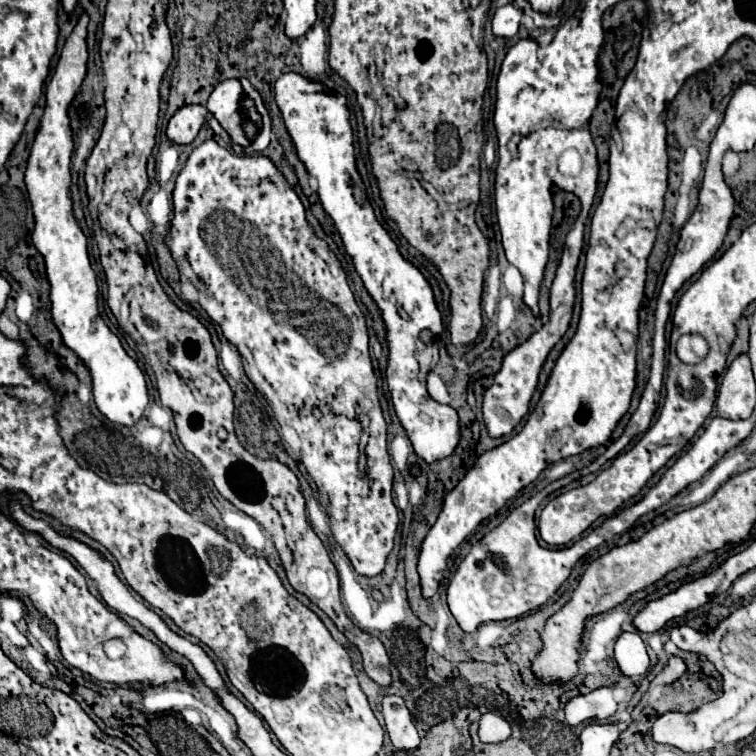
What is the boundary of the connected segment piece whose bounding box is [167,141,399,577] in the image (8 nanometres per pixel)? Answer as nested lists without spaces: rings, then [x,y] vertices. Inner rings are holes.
[[[205,141],[205,143],[201,143],[201,145],[199,145],[199,147],[195,147],[195,149],[193,149],[193,151],[191,151],[191,155],[189,155],[189,159],[187,159],[187,165],[185,165],[185,169],[183,169],[183,171],[181,171],[181,173],[179,173],[179,177],[177,177],[177,183],[175,183],[175,191],[173,191],[173,207],[175,207],[175,217],[173,217],[173,223],[171,223],[171,233],[169,233],[169,235],[167,235],[167,245],[169,245],[169,249],[171,249],[171,255],[173,255],[173,259],[175,259],[175,261],[177,261],[177,267],[179,267],[179,271],[181,271],[181,273],[185,273],[185,275],[187,275],[187,277],[189,277],[189,281],[191,281],[191,283],[193,283],[193,285],[195,285],[195,289],[197,289],[197,291],[199,291],[199,303],[201,303],[201,307],[203,307],[203,309],[205,309],[205,311],[207,311],[207,315],[209,315],[209,317],[211,317],[211,319],[213,319],[213,321],[215,321],[215,323],[219,323],[219,325],[221,325],[221,329],[223,329],[223,335],[225,335],[225,337],[227,337],[227,341],[229,341],[229,343],[233,343],[233,345],[234,345],[234,346],[235,346],[235,347],[236,347],[236,348],[237,348],[237,350],[238,350],[238,352],[239,352],[239,354],[240,354],[240,355],[241,355],[241,358],[242,358],[242,361],[243,361],[243,366],[244,366],[244,370],[245,370],[245,373],[246,373],[246,375],[247,375],[247,377],[248,377],[248,378],[249,378],[249,379],[250,379],[250,381],[251,381],[251,382],[252,382],[252,383],[253,383],[253,384],[254,384],[254,386],[255,386],[255,388],[256,388],[256,389],[257,389],[257,390],[258,390],[258,391],[259,391],[259,392],[260,392],[260,393],[262,393],[262,394],[263,394],[263,395],[264,395],[264,397],[265,397],[265,399],[266,399],[266,400],[267,400],[267,401],[268,401],[268,402],[269,402],[269,403],[271,403],[271,404],[270,404],[270,405],[273,405],[273,404],[275,404],[275,405],[273,405],[273,411],[275,411],[275,415],[277,415],[277,421],[279,421],[279,419],[281,419],[281,421],[279,421],[279,423],[281,423],[281,425],[291,425],[291,427],[293,427],[293,429],[295,429],[295,431],[297,431],[297,433],[299,433],[299,437],[301,437],[301,441],[303,441],[303,445],[311,445],[311,447],[303,447],[303,457],[301,457],[301,463],[303,463],[303,465],[305,465],[305,469],[307,469],[307,473],[309,473],[309,475],[310,475],[310,476],[311,476],[311,479],[313,479],[313,481],[314,481],[314,482],[315,482],[315,485],[316,485],[316,486],[317,486],[317,493],[318,493],[318,501],[319,501],[319,502],[320,502],[320,504],[321,504],[321,505],[322,505],[322,507],[324,507],[324,508],[325,508],[325,509],[327,509],[327,515],[329,515],[329,519],[331,519],[331,533],[333,533],[333,537],[335,537],[335,541],[337,541],[337,543],[339,543],[339,545],[341,545],[341,549],[343,549],[343,551],[345,551],[345,555],[347,555],[347,557],[349,557],[349,559],[351,559],[351,563],[353,563],[353,567],[355,567],[355,571],[357,571],[357,573],[359,573],[359,575],[365,575],[365,577],[373,577],[373,575],[379,575],[379,573],[381,573],[381,571],[383,571],[383,567],[385,567],[385,559],[387,559],[387,555],[389,555],[389,551],[391,551],[391,549],[393,549],[393,539],[395,539],[395,531],[397,531],[397,525],[399,525],[399,511],[397,511],[397,507],[395,507],[395,505],[393,505],[393,499],[391,499],[391,487],[393,487],[393,467],[391,467],[391,459],[389,459],[389,453],[387,453],[387,431],[385,431],[385,419],[383,419],[383,415],[381,415],[381,405],[380,405],[380,400],[379,400],[379,397],[378,397],[378,392],[377,392],[377,377],[375,377],[375,373],[373,373],[373,365],[371,365],[371,357],[369,357],[369,333],[368,333],[368,327],[367,327],[367,325],[365,325],[365,317],[363,317],[363,313],[361,313],[361,309],[359,309],[359,307],[357,307],[357,303],[355,303],[355,299],[353,299],[353,293],[351,293],[351,289],[349,289],[349,285],[347,285],[347,279],[345,279],[345,271],[343,271],[343,269],[341,269],[341,265],[339,265],[339,261],[337,261],[337,257],[335,257],[335,255],[333,255],[333,251],[331,251],[331,249],[329,249],[329,247],[327,247],[327,243],[325,243],[325,241],[323,241],[323,239],[319,239],[319,237],[315,237],[315,235],[313,235],[313,229],[311,229],[311,227],[309,227],[309,223],[307,223],[307,219],[305,219],[305,207],[303,207],[303,203],[301,203],[301,199],[299,199],[299,197],[297,197],[297,193],[295,193],[295,191],[293,191],[293,189],[291,189],[291,187],[289,187],[289,183],[287,183],[287,181],[285,181],[285,179],[283,179],[283,175],[281,175],[281,173],[279,173],[279,169],[277,169],[277,167],[275,167],[275,165],[273,165],[273,163],[271,163],[271,161],[269,161],[269,159],[267,159],[267,157],[263,157],[263,155],[233,155],[233,153],[229,153],[229,151],[227,151],[227,149],[223,149],[223,147],[221,147],[221,145],[217,145],[217,143],[215,143],[215,141]],[[249,247],[255,247],[255,249],[257,249],[257,251],[255,251],[255,253],[253,253],[253,255],[249,255]],[[339,387],[341,387],[341,388],[340,388],[340,390],[339,390],[339,391],[338,391],[338,393],[337,393],[337,396],[336,396],[336,397],[335,397],[335,398],[334,398],[334,399],[333,399],[333,400],[332,400],[332,401],[331,401],[331,402],[329,402],[329,403],[327,403],[327,401],[329,401],[329,397],[331,397],[331,395],[329,395],[329,393],[331,393],[331,391],[337,391],[337,389],[339,389]]]

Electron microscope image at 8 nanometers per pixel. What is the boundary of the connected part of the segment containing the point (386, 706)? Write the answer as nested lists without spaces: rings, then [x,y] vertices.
[[[385,695],[381,701],[381,709],[385,717],[387,733],[395,749],[399,749],[399,745],[403,745],[401,751],[417,749],[421,739],[415,729],[413,717],[405,707],[404,699],[397,695]]]

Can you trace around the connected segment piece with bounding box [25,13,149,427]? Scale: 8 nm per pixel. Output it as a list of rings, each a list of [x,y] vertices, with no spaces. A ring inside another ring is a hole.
[[[83,13],[67,39],[55,73],[47,85],[47,105],[37,131],[35,143],[25,171],[25,185],[35,213],[33,245],[41,251],[51,283],[51,315],[69,349],[73,349],[89,367],[93,377],[93,397],[99,411],[113,423],[133,425],[141,419],[145,405],[149,403],[147,383],[139,365],[125,353],[119,337],[111,333],[99,315],[97,275],[91,267],[87,253],[87,237],[83,235],[71,201],[71,155],[73,155],[73,131],[69,119],[69,105],[81,89],[87,73],[87,25],[89,17]]]

